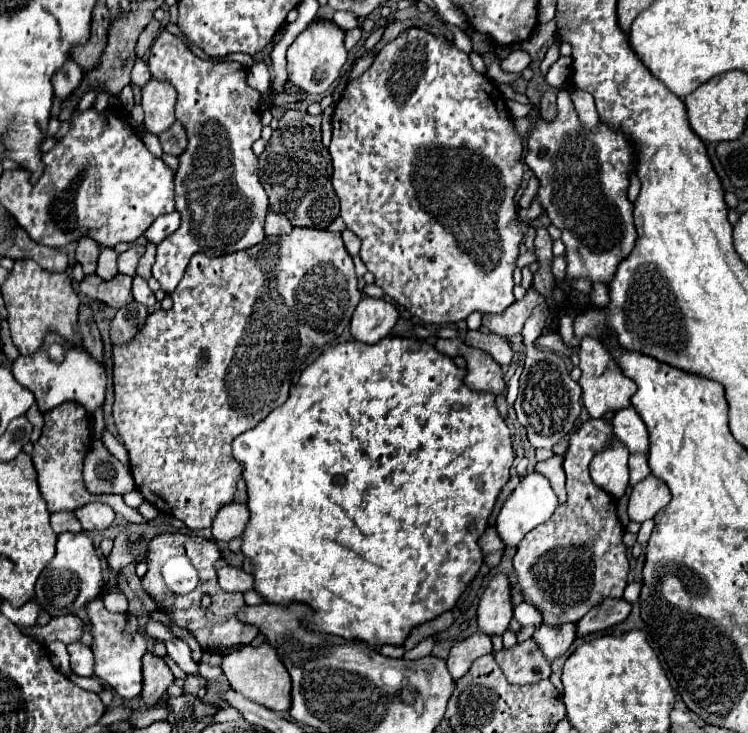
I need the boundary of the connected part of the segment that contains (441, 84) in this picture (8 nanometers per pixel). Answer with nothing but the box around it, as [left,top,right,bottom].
[328,28,524,324]

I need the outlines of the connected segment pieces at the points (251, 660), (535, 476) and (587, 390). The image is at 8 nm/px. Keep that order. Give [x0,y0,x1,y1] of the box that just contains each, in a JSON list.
[[222,644,292,712],[496,472,558,546],[578,336,636,418]]

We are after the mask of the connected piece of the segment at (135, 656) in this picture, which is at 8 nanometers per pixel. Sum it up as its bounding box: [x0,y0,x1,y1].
[88,598,148,700]

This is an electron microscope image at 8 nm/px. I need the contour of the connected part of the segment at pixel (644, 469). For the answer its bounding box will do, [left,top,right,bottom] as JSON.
[630,454,650,486]

